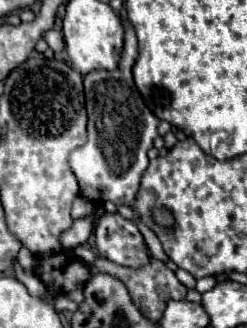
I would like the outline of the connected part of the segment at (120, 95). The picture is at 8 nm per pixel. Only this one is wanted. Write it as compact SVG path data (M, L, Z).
M125 21L125 49L117 71L93 71L83 77L85 101L87 101L87 133L89 139L81 149L69 155L69 167L79 183L79 195L91 201L113 201L119 205L131 205L141 175L145 173L149 159L147 151L157 137L159 119L149 111L141 93L133 81L133 65L137 61L137 37L131 23Z

